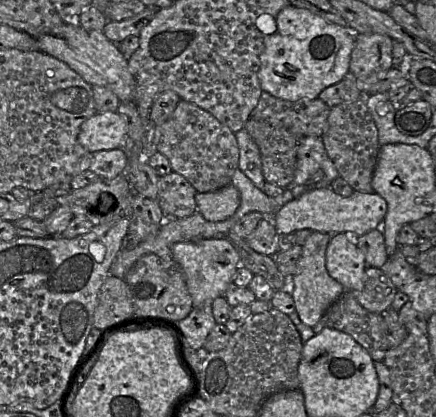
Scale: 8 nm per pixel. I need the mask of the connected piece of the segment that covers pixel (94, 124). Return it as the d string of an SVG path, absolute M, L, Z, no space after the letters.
M117 112L96 113L80 126L78 142L90 153L124 147L127 124Z

